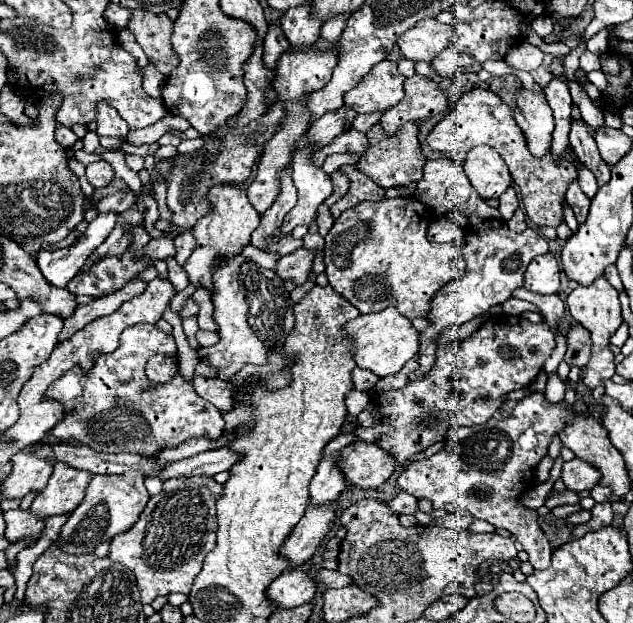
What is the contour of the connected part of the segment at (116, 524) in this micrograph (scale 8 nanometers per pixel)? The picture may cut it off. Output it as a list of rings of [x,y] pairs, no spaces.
[[[125,473],[125,475],[93,475],[93,479],[87,485],[85,499],[81,505],[69,515],[67,523],[61,527],[57,547],[67,555],[87,555],[93,553],[93,549],[113,539],[117,533],[129,531],[135,523],[141,511],[147,505],[147,489],[143,485],[141,473]]]

